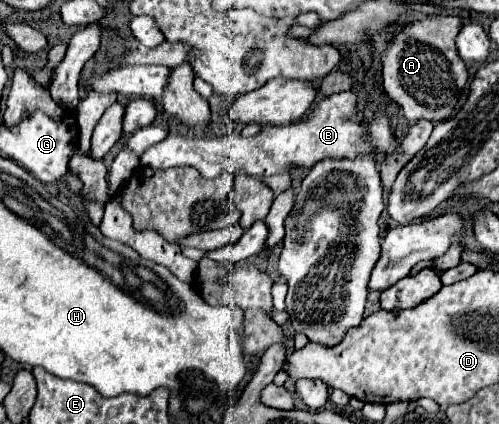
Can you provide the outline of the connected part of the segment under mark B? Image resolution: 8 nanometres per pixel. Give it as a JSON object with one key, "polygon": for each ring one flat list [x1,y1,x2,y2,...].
{"polygon":[[340,92,324,98,312,108,312,114,290,126,264,126,260,134,242,138,240,134,228,134,222,138,190,138,190,136,166,136,162,142,144,150,140,164,154,170,174,166,194,166,202,176,216,178,222,170,244,170,250,176,262,178,280,172,288,172,296,178,294,186,300,186,300,178,322,158,352,158,364,152,382,154,384,158,398,148,390,128,390,118,384,110,376,110,368,124,358,122,356,94]]}

